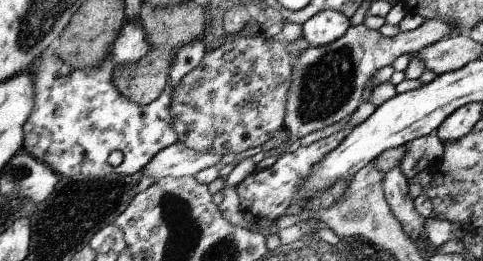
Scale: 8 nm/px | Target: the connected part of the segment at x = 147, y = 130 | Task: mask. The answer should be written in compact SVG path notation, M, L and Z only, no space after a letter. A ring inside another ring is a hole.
M126 20L122 28L119 28L118 36L113 40L108 56L100 63L100 66L92 68L74 68L67 65L56 53L45 50L34 63L34 108L30 118L26 119L23 126L25 141L22 149L31 154L41 163L46 163L58 175L99 175L99 173L119 173L119 175L133 175L145 169L152 157L163 151L167 146L177 142L177 132L172 125L173 117L169 108L173 103L174 87L184 78L186 73L195 69L206 54L204 40L192 39L184 46L174 51L170 65L170 75L167 76L166 87L161 95L150 104L140 106L127 99L114 86L114 69L123 64L138 62L150 52L147 41L147 33L142 22ZM113 151L121 151L123 161L117 167L109 164L109 155Z

